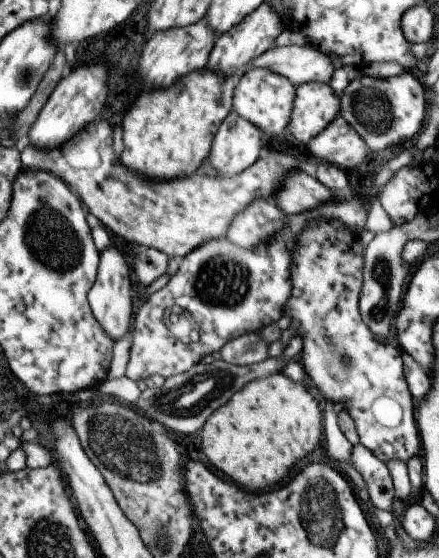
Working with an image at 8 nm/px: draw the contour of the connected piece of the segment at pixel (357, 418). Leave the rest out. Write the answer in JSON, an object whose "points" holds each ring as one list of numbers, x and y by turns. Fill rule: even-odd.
{"points":[[319,218,309,220,302,230,290,236,294,248,290,253,289,275,291,289,283,306,283,315,290,317,290,326,296,329,293,336,299,336,301,349,296,359,302,365,308,379,317,391,332,404,341,403,352,417,359,444,368,449,379,461,406,461,411,455,420,455,420,439,413,416,415,407,409,393,400,351,391,345,379,343,369,328,362,322,358,310,358,297,362,286,363,245,338,219]]}

